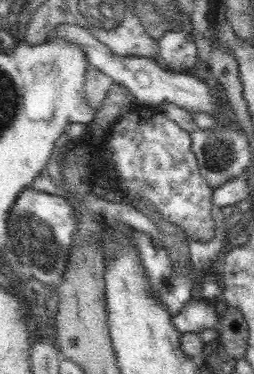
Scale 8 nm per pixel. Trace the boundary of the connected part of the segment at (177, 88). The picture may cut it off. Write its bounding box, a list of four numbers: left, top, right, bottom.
[50,25,219,118]

